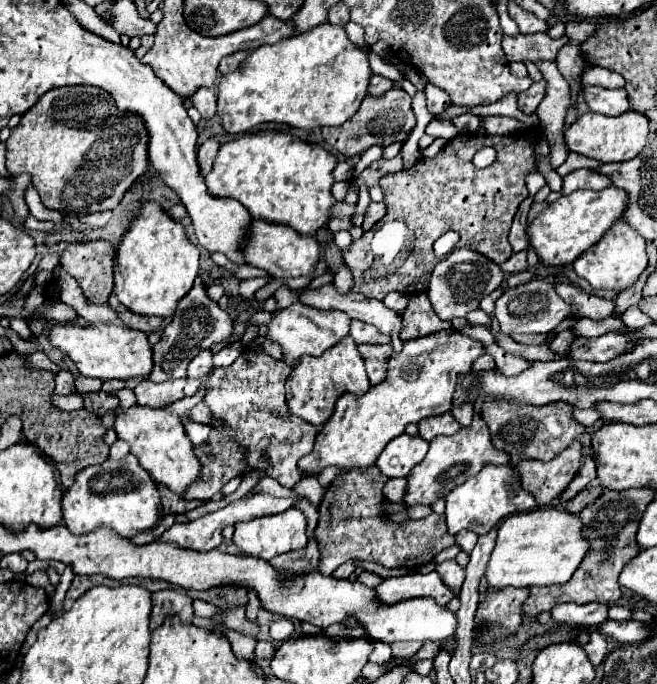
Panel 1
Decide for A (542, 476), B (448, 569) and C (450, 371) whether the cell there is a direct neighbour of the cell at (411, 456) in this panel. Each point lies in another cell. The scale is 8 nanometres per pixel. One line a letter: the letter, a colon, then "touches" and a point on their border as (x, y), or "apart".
A: apart
B: apart
C: touches (386, 445)

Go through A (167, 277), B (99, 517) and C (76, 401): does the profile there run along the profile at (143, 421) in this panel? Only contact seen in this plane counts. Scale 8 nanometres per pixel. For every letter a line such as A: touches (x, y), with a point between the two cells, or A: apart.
A: apart
B: touches (143, 468)
C: apart

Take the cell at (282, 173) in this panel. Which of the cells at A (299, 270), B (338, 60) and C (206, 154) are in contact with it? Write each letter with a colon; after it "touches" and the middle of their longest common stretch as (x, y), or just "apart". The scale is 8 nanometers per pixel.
A: touches (284, 224)
B: touches (249, 131)
C: touches (214, 160)

